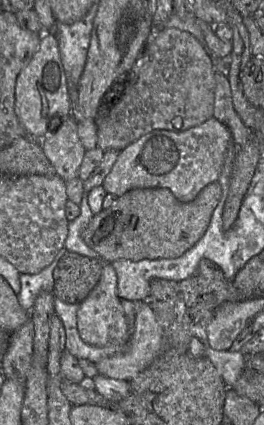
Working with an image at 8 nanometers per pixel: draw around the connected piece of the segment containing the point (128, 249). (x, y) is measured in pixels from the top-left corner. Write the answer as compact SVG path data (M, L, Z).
M218 182L205 186L197 197L188 203L178 201L167 188L134 188L118 197L110 208L94 215L84 228L82 238L102 261L110 264L124 259L174 259L194 246L205 234L221 196L222 189Z

